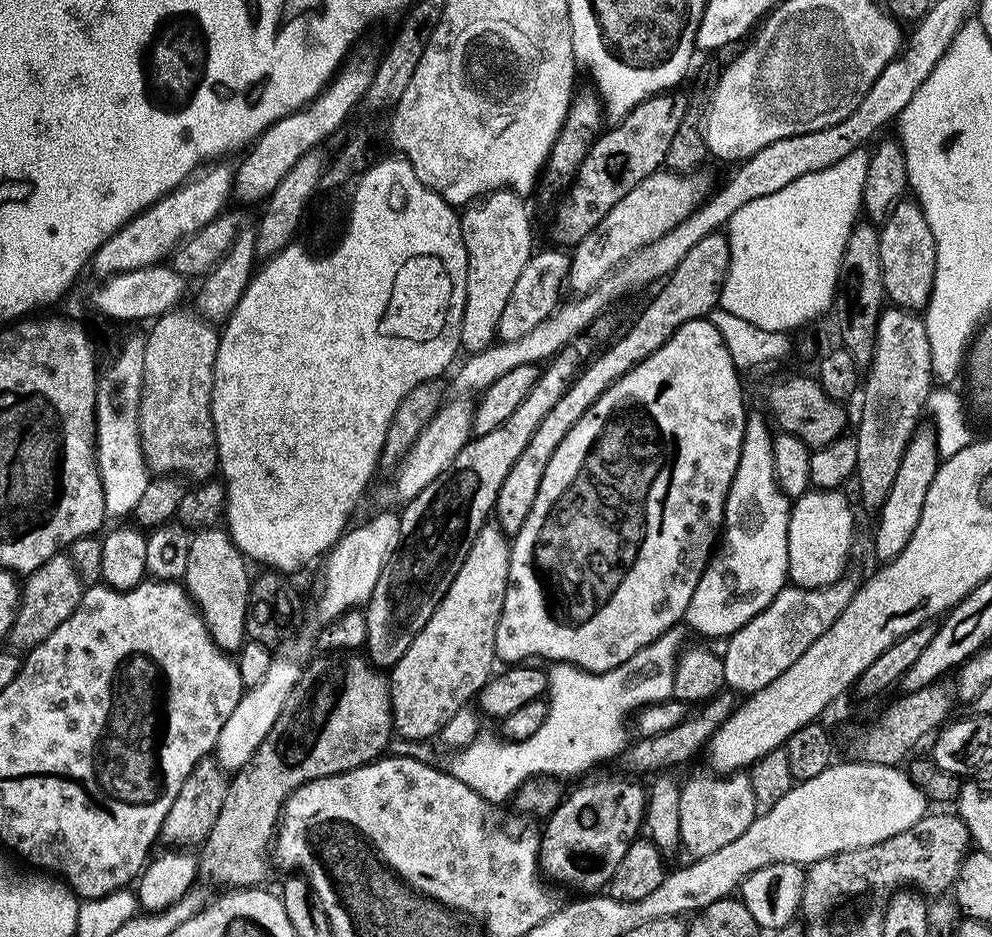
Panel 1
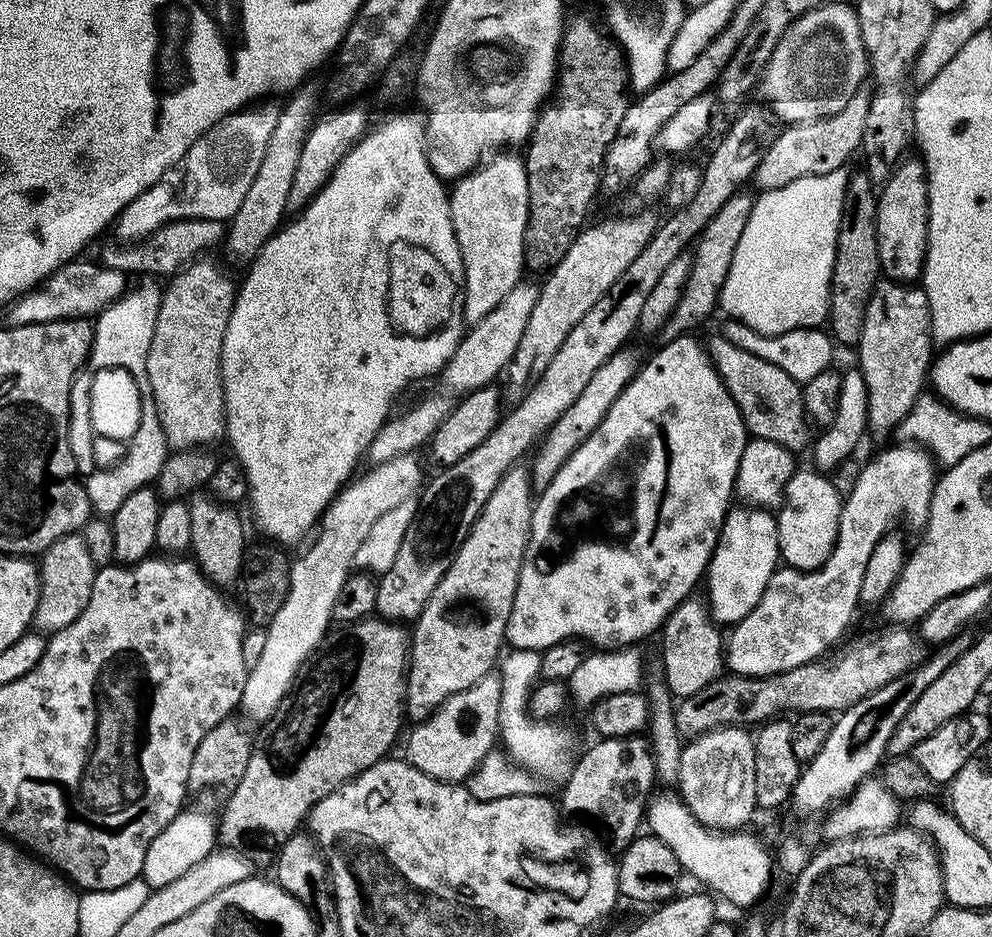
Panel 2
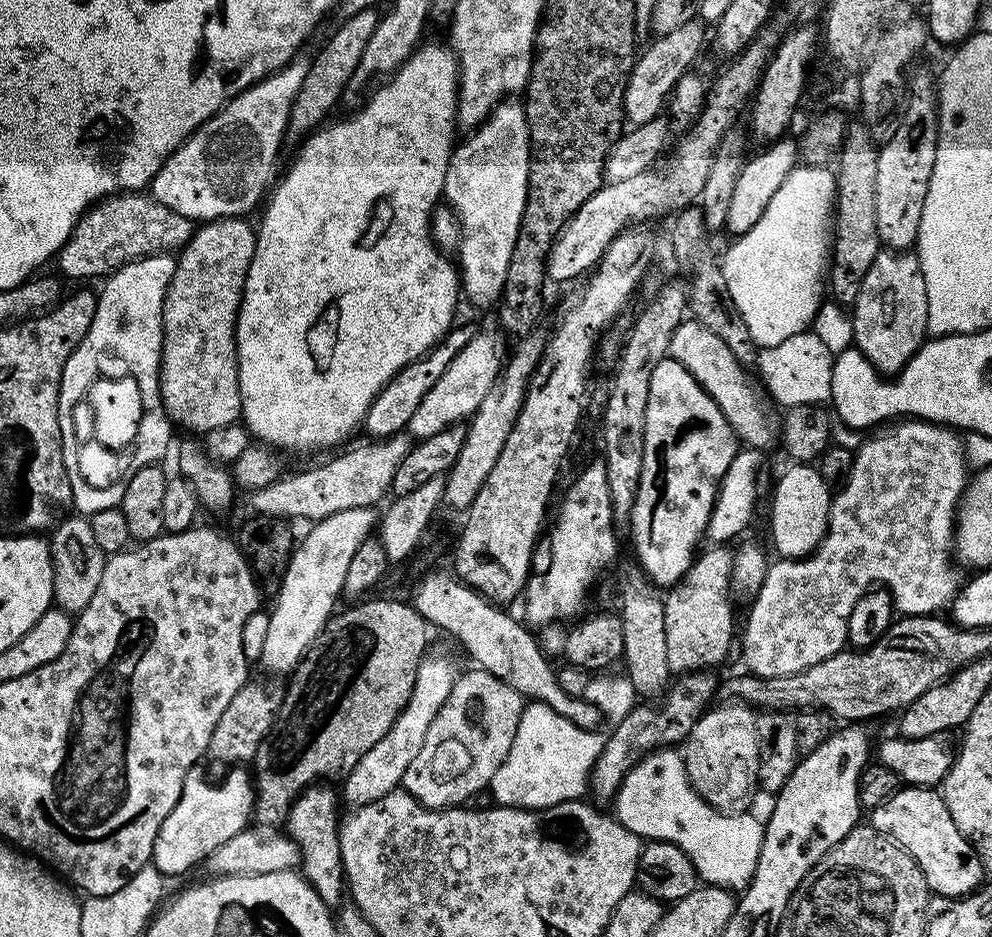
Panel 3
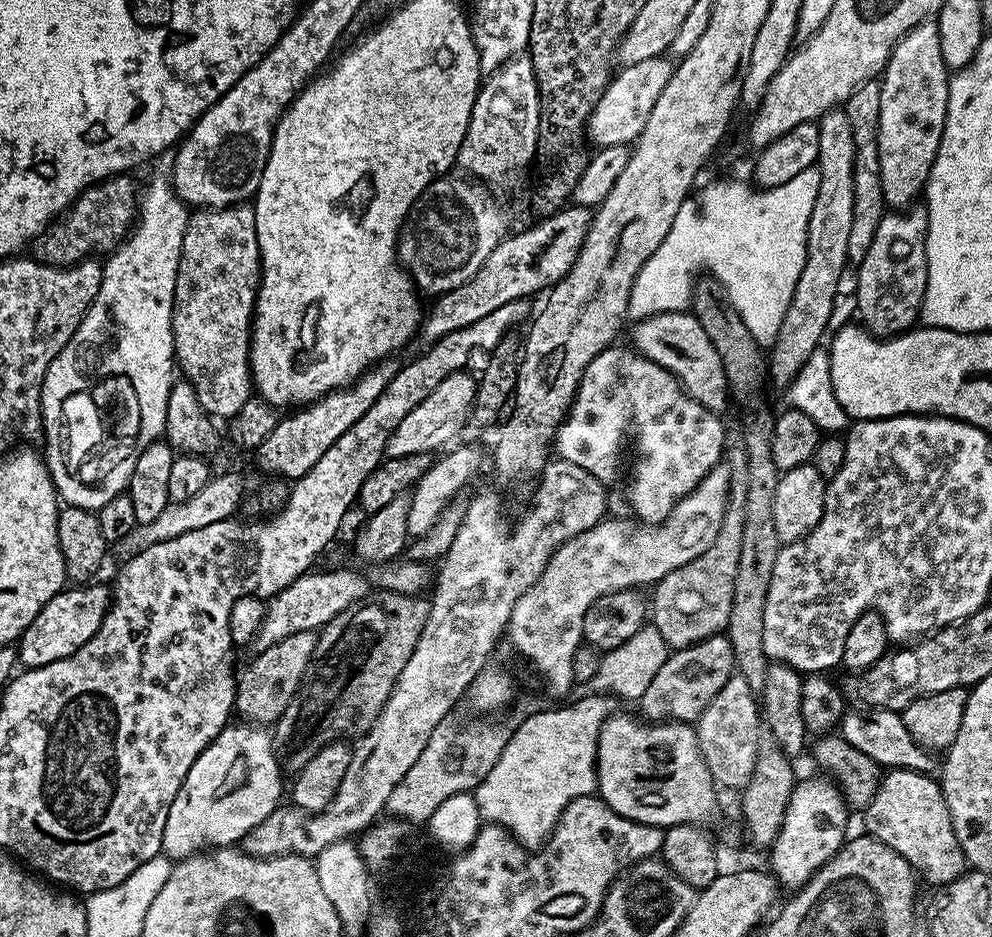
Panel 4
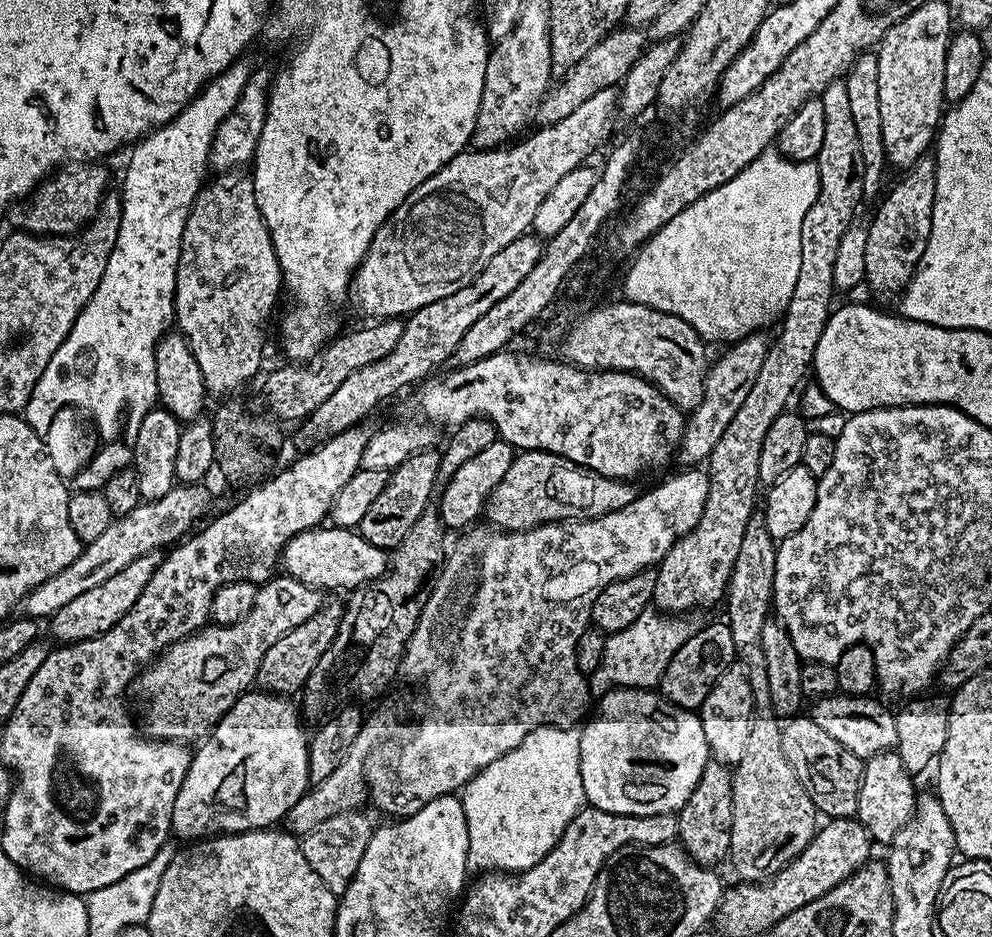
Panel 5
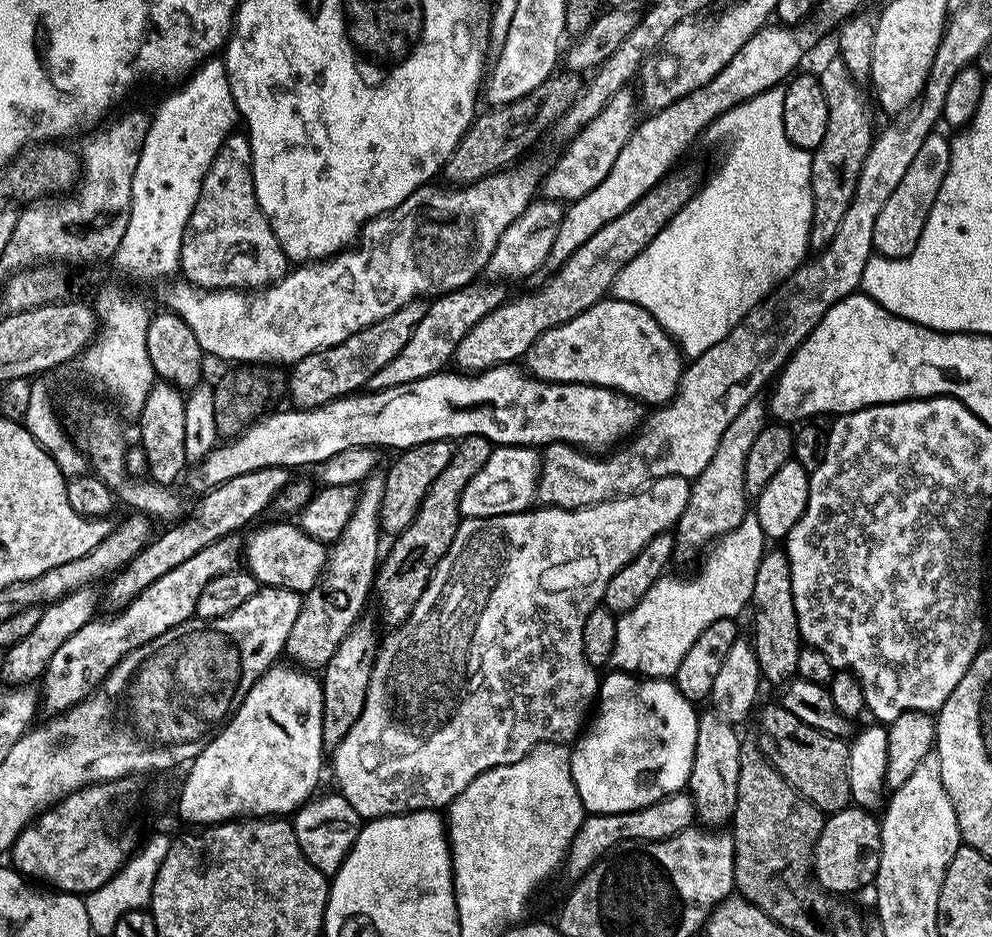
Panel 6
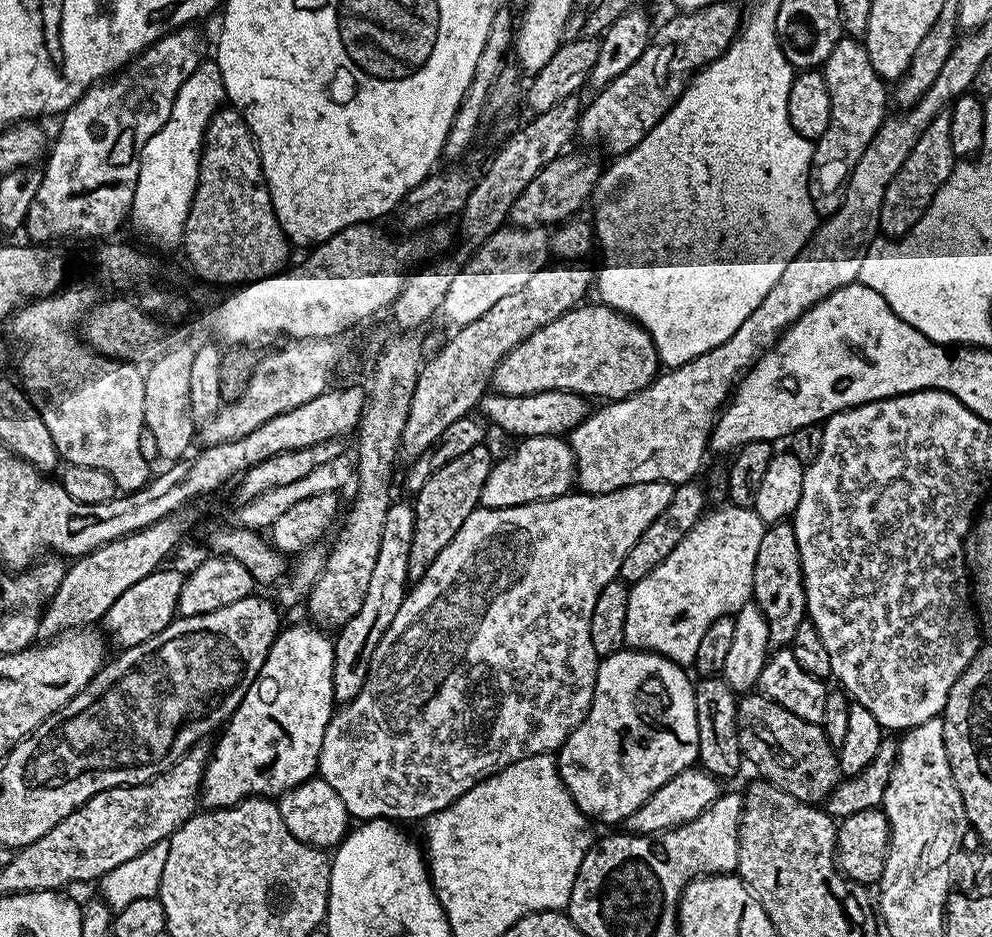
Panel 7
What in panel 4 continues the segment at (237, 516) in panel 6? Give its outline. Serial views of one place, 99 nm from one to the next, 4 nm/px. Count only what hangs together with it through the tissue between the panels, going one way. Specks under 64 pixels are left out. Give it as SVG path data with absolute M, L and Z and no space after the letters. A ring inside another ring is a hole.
M96 583L65 587L54 594L54 598L50 598L42 610L38 610L38 618L30 622L18 641L18 660L25 669L50 666L50 662L70 658L74 650L82 650L82 646L90 642L90 638L100 629L110 603L109 585Z

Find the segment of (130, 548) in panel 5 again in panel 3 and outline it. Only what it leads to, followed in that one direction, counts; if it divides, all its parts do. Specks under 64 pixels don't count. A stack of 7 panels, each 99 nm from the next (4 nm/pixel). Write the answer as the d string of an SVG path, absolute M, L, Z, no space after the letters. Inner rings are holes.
M397 434L373 439L372 444L360 444L341 456L325 462L321 468L312 468L309 472L296 472L293 476L281 475L270 486L262 486L247 493L248 504L253 513L262 516L295 518L301 516L307 522L324 520L330 514L355 508L371 508L379 505L379 500L389 495L394 470L406 458L410 447L407 435Z

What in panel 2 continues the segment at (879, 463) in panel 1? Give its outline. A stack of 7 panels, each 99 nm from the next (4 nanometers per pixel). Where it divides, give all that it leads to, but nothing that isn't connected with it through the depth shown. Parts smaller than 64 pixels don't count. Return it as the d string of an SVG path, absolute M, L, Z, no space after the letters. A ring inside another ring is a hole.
M881 278L876 281L870 294L870 302L866 306L866 318L862 322L862 334L858 351L860 364L858 370L864 376L864 385L868 391L868 422L866 425L870 436L876 440L891 437L903 419L911 412L911 408L926 388L930 369L934 359L934 341L932 338L932 315L930 302L926 298L923 287L915 283L899 284L897 280Z

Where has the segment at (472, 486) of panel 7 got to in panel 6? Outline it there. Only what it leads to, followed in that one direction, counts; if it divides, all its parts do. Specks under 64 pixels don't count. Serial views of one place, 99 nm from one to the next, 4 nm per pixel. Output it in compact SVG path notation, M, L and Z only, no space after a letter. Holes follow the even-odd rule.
M466 436L455 445L450 466L434 478L430 490L426 490L426 498L422 498L422 506L418 506L418 514L406 530L402 530L393 540L392 549L378 565L374 581L375 595L380 595L380 608L384 611L384 620L388 626L402 623L414 610L418 598L422 598L422 590L430 582L438 562L450 550L450 542L454 542L454 534L461 522L460 491L486 466L486 458L490 458L493 445L481 436Z

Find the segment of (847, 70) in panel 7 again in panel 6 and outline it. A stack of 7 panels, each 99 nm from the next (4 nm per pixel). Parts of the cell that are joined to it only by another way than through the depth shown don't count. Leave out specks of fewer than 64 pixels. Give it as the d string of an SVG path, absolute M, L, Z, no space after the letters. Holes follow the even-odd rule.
M832 58L818 72L822 86L822 94L826 94L826 110L830 110L830 118L826 118L826 138L812 152L812 217L810 218L810 234L808 247L812 250L823 250L838 234L838 225L846 210L850 210L850 202L854 198L854 190L858 186L858 174L862 174L862 162L866 162L866 154L874 139L872 128L872 112L864 101L861 85L846 70L846 62Z

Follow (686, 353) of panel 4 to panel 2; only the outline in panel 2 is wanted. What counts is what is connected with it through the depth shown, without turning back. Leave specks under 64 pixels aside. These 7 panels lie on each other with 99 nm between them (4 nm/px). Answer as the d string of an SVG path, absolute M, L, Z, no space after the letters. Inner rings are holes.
M722 334L706 340L706 347L716 373L734 398L744 419L744 426L753 437L778 442L778 446L790 449L793 454L800 454L804 447L805 451L813 443L814 432L808 417L804 415L801 381L790 378L786 370L778 370L774 362L766 362L734 346L734 342Z

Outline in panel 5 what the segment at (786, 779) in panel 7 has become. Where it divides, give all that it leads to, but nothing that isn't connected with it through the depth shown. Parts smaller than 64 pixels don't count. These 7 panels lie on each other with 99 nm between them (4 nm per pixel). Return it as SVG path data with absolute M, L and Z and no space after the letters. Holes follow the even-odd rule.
M808 714L787 717L781 723L780 734L782 736L782 754L786 754L786 760L790 762L790 766L794 766L794 774L798 774L798 782L802 782L802 786L806 786L806 794L810 794L817 813L824 815L825 812L825 817L828 818L855 817L858 810L858 794L864 777L865 761L858 754L846 750L846 746L842 746L842 742L830 738L830 734L826 734L826 730L822 730L822 726L818 726L818 722L814 722L811 715Z

